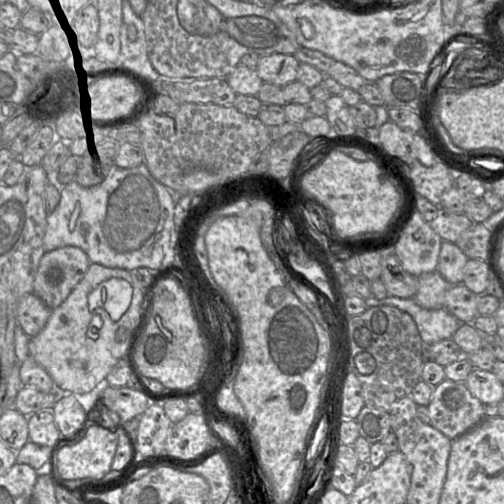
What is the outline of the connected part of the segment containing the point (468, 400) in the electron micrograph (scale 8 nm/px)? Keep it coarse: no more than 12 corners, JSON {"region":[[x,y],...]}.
{"region":[[465,382],[434,388],[430,425],[451,440],[486,418]]}

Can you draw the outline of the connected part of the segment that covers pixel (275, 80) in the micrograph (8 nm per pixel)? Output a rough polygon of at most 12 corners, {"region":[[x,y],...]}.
{"region":[[293,55],[259,58],[263,82],[283,87],[297,79]]}

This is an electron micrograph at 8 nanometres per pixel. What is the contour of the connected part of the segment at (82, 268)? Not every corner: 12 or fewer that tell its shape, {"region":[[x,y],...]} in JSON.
{"region":[[66,246],[42,256],[33,293],[61,305],[91,262]]}

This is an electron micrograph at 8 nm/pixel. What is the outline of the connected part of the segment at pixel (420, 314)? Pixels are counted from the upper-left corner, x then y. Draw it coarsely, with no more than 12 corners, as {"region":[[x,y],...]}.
{"region":[[412,298],[364,299],[408,313],[424,345],[451,339],[462,322],[445,308],[425,309]]}

